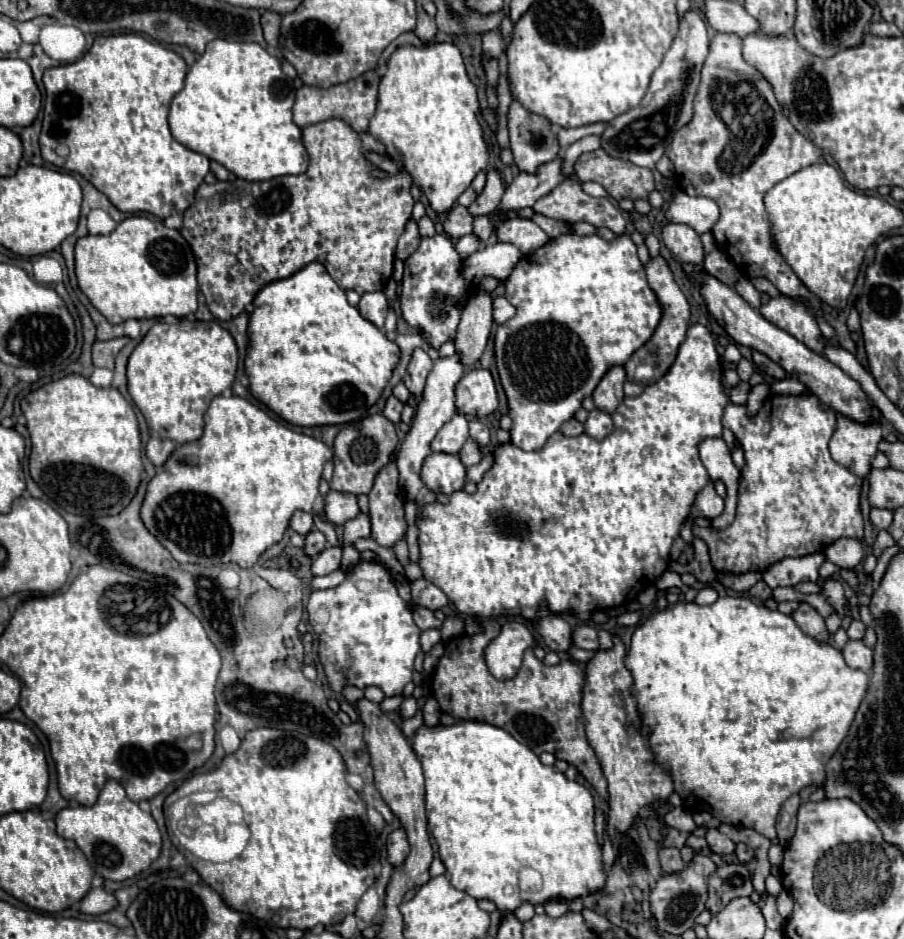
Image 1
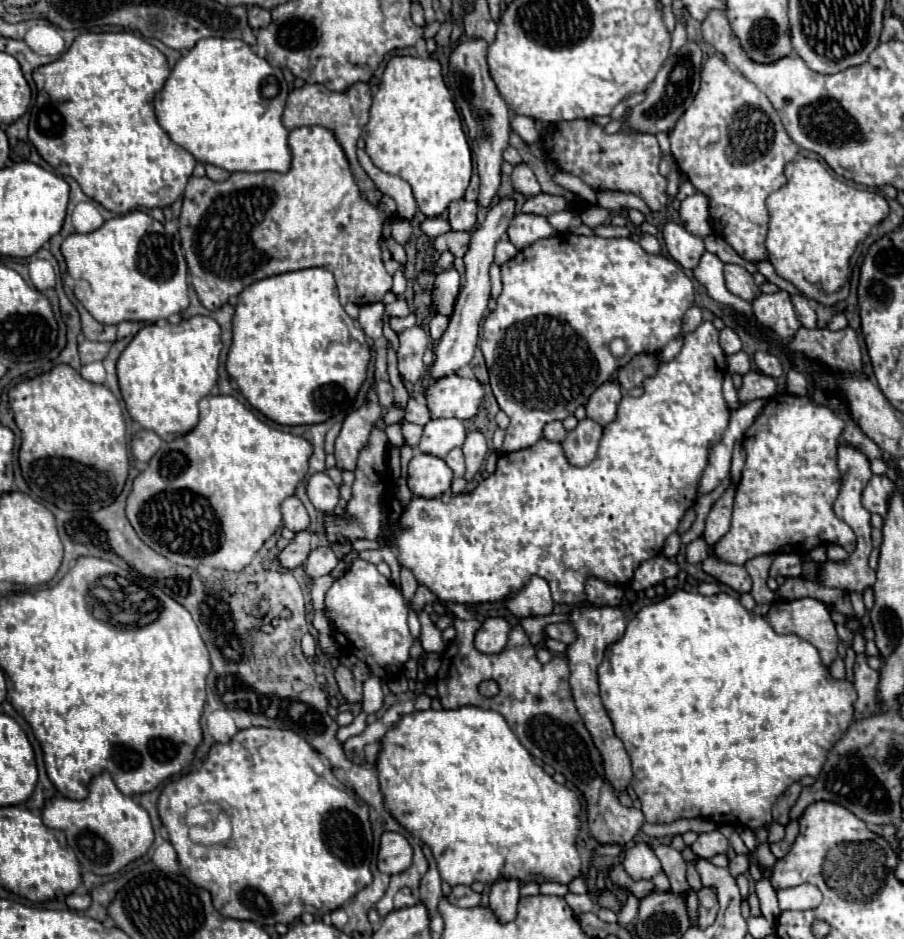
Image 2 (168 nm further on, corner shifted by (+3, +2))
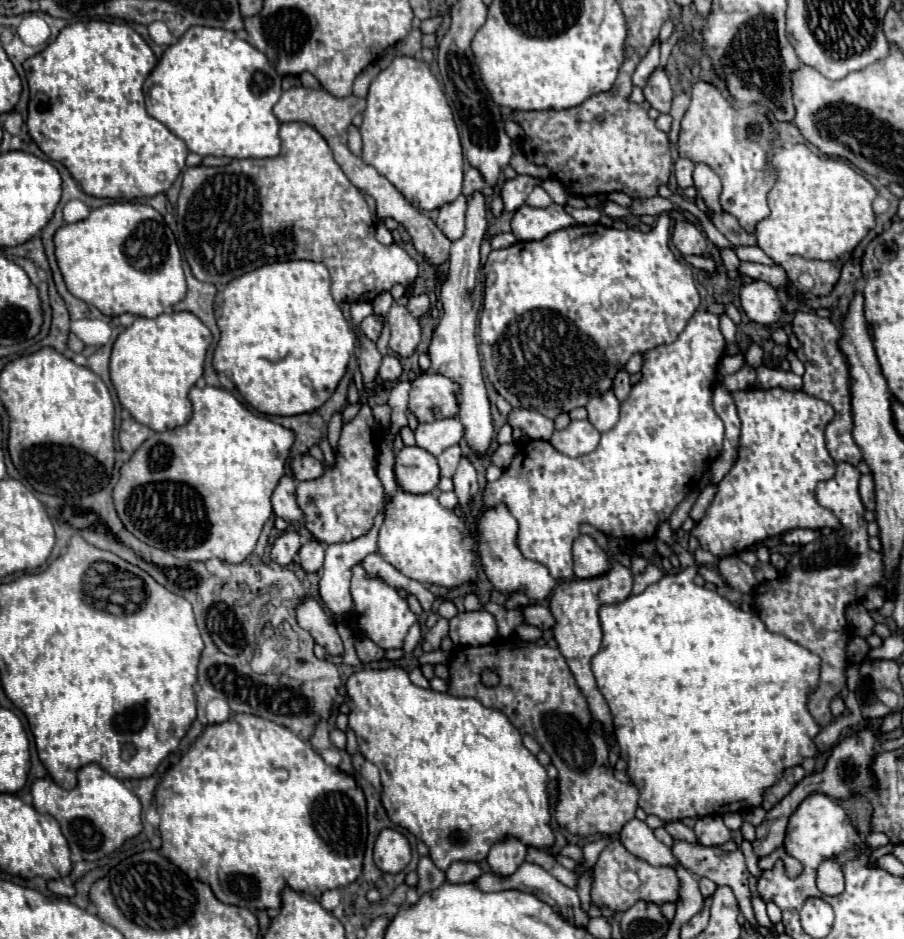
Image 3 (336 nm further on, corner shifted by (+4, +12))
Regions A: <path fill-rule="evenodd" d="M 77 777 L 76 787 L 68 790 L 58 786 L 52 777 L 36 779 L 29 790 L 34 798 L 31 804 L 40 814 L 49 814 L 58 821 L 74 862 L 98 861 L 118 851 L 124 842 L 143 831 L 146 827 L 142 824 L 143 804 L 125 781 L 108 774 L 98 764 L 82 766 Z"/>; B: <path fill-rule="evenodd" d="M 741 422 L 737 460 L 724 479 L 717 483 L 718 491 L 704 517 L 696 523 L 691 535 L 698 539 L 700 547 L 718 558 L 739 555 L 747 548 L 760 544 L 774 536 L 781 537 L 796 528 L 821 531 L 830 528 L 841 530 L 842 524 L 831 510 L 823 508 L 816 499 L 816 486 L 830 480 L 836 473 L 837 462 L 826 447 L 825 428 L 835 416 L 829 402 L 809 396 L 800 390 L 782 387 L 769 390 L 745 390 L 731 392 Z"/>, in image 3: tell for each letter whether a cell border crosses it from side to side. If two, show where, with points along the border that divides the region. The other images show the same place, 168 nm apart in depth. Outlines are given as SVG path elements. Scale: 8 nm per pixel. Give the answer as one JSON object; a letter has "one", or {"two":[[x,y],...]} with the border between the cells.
{"A":"one","B":"one"}

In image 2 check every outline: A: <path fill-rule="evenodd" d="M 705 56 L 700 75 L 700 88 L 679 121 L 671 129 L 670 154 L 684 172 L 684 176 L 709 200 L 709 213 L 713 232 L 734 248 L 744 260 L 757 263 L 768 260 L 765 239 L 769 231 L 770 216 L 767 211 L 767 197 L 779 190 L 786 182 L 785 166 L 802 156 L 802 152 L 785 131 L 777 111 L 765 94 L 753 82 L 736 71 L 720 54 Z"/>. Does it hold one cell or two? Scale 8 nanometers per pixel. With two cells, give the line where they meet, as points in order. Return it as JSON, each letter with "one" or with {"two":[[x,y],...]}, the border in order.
{"A":"one"}

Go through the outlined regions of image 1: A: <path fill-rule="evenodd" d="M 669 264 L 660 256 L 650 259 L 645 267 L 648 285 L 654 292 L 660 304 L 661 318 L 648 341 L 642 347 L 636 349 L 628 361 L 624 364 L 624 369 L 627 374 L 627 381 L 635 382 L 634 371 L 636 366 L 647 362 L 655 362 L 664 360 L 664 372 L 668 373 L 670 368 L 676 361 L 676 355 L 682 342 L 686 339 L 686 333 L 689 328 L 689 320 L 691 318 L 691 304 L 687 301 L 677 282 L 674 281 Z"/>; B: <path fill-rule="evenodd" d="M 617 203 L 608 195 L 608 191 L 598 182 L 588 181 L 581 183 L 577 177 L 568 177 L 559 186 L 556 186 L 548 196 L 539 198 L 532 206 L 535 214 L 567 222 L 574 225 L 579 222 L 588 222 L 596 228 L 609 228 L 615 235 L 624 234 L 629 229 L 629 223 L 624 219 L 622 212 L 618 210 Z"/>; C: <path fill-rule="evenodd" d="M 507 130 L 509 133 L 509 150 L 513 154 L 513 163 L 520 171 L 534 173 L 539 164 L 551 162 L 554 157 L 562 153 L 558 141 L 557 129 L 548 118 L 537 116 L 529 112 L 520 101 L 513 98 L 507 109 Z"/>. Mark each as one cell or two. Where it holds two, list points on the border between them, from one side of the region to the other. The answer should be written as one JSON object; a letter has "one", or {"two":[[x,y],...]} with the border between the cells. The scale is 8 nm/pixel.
{"A":"one","B":{"two":[[582,183],[581,187],[590,195],[608,197]]},"C":"one"}

